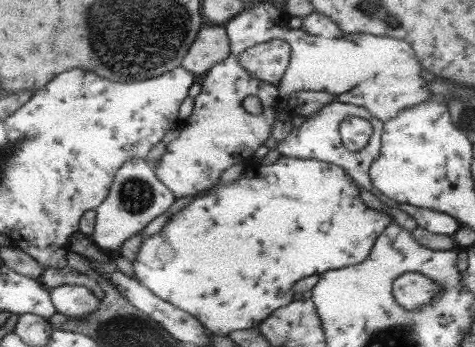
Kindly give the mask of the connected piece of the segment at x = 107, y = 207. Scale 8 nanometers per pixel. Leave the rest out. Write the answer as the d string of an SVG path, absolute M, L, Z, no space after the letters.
M132 156L115 173L105 200L95 209L96 224L90 236L101 252L117 252L125 241L143 231L157 216L165 213L176 196L159 180L154 166L138 156Z

